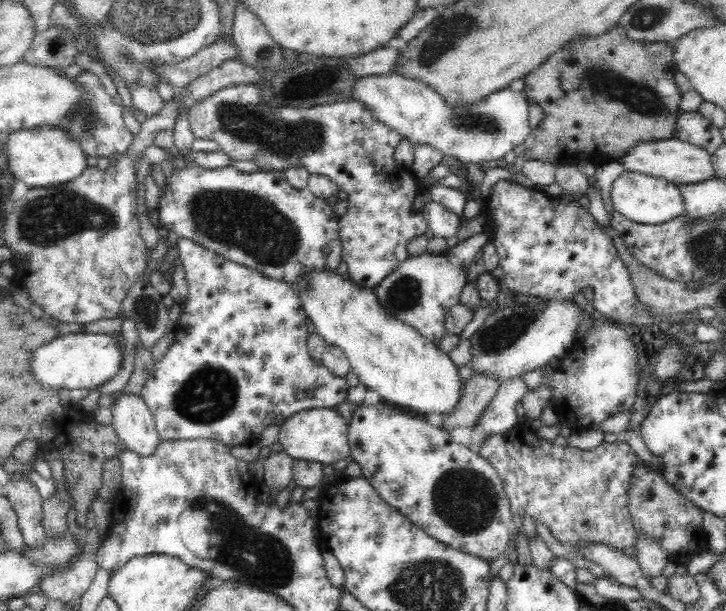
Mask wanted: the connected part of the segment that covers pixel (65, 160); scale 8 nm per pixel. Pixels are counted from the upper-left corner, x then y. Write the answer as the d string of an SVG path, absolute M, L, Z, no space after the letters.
M43 125L20 130L10 133L6 140L5 156L8 161L8 171L16 180L22 180L29 189L43 189L73 181L88 167L87 158L80 151L80 146L66 131L56 127Z

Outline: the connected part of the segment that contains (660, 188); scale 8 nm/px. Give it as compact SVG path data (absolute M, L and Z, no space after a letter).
M625 170L612 182L610 196L614 211L636 224L660 225L685 213L684 201L677 185L666 181L664 177L656 178Z

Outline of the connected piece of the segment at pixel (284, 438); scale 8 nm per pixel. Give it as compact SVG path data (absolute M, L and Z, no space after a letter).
M308 409L291 414L279 424L277 441L282 446L282 452L293 461L298 459L334 465L351 456L349 424L335 409Z

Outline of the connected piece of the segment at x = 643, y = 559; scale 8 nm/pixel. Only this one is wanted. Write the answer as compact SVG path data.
M637 535L635 545L638 551L635 560L639 563L645 579L652 584L656 576L661 576L661 571L668 562L667 556L662 547L658 547L658 543L654 543L646 535Z

